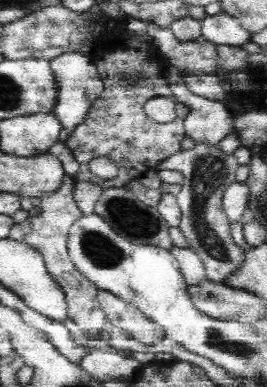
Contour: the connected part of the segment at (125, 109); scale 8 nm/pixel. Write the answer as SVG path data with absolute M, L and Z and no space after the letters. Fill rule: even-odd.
M122 22L120 26L110 30L106 28L104 34L96 35L89 55L96 63L105 88L103 96L92 104L84 123L65 142L81 167L74 180L98 184L103 190L127 187L133 179L141 179L151 169L158 169L162 160L181 151L186 135L184 119L190 114L190 109L174 97L163 75L163 66L167 60L158 53L153 40L147 34L129 34ZM155 97L167 97L175 102L176 119L159 124L146 116L144 106ZM102 156L112 160L118 167L116 178L102 180L90 171L90 162L103 158Z

